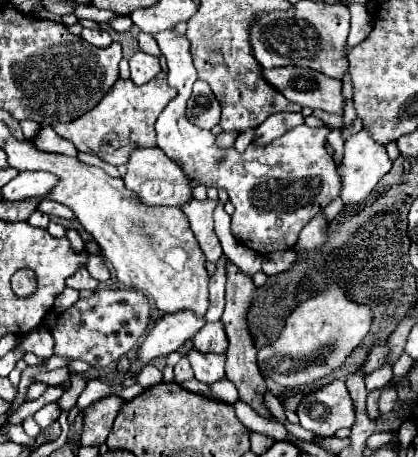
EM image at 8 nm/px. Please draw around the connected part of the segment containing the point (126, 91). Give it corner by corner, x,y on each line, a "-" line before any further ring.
161,71
153,81
145,85
133,85
131,79
119,79
111,91
95,105
91,111
81,115
71,123
55,123
51,125
57,135
71,141
77,151
97,155
99,159
111,165
125,165
131,151
139,147
157,147
155,143
155,121
165,105
175,97
175,89
167,85
167,75

